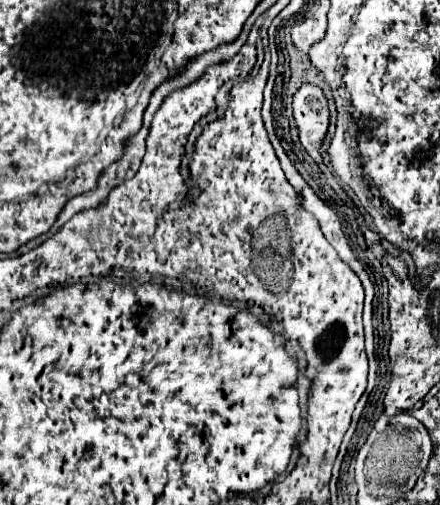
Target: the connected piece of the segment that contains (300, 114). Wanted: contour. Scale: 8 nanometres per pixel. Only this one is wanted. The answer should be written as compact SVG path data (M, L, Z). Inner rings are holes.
M303 85L293 97L293 115L299 127L299 139L305 151L321 163L321 143L329 129L329 107L323 91L315 85Z

